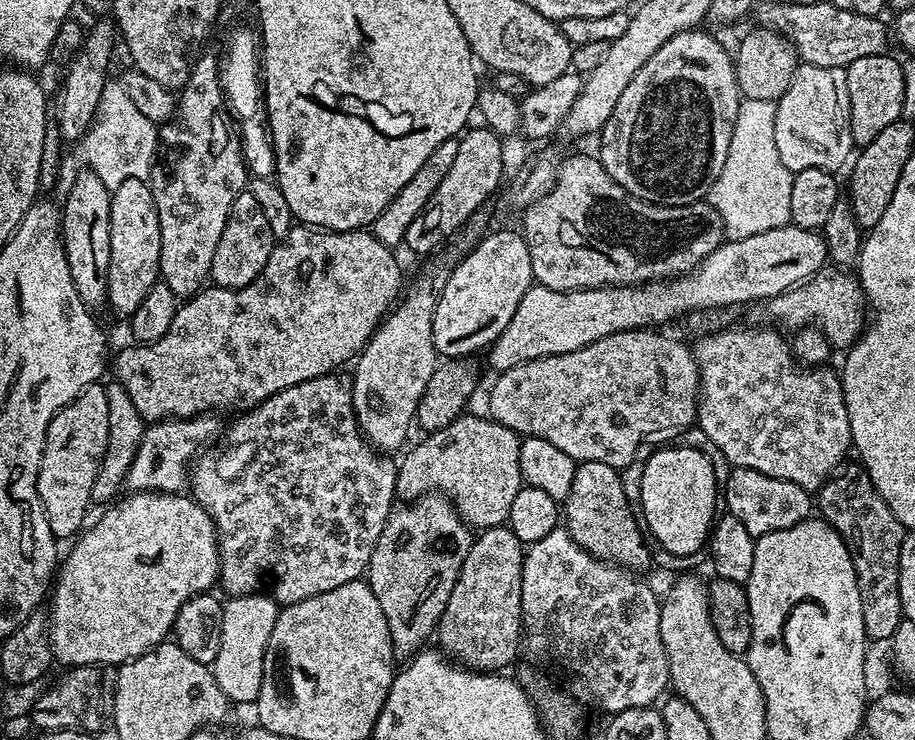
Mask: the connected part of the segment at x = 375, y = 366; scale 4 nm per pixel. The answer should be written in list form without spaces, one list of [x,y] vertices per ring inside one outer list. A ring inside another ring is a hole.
[[[426,269],[413,282],[412,289],[410,284],[403,293],[395,310],[381,320],[376,333],[354,361],[356,373],[351,373],[350,379],[356,421],[365,440],[381,453],[396,454],[392,452],[399,453],[405,447],[404,439],[414,428],[416,407],[430,382],[430,374],[436,369],[438,353],[432,337],[432,323],[445,279],[445,269]]]

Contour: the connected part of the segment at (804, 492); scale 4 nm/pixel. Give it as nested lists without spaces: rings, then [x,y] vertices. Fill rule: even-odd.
[[[732,468],[728,473],[728,481],[722,486],[722,504],[752,537],[770,534],[774,530],[786,530],[798,522],[809,519],[814,508],[814,500],[809,489],[798,486],[794,482],[786,482],[782,478],[774,478],[770,474],[762,474],[753,468]]]

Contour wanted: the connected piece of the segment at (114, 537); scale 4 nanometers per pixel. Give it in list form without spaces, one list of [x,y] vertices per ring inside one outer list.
[[[134,492],[117,499],[115,503],[105,507],[101,512],[104,513],[101,514],[100,521],[93,528],[91,526],[85,527],[75,541],[77,544],[69,550],[68,557],[65,560],[63,557],[59,561],[58,571],[54,577],[54,587],[50,592],[52,612],[47,613],[48,638],[52,645],[53,657],[59,663],[61,660],[64,666],[79,666],[82,664],[119,666],[146,654],[152,648],[158,647],[169,639],[170,633],[176,627],[178,610],[182,610],[184,603],[190,598],[207,593],[211,589],[208,587],[211,584],[215,585],[220,578],[220,547],[216,541],[216,527],[210,518],[210,514],[206,514],[204,507],[196,503],[191,495],[175,492]]]

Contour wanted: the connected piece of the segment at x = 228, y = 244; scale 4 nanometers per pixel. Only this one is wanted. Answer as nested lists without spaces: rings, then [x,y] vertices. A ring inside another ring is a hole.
[[[250,190],[240,192],[230,206],[226,230],[222,230],[222,238],[218,238],[218,250],[214,250],[211,283],[218,288],[241,288],[254,282],[258,274],[262,274],[266,262],[270,262],[270,254],[277,243],[270,222],[266,222],[266,214],[262,214],[262,206],[258,206],[258,198],[254,198]]]

